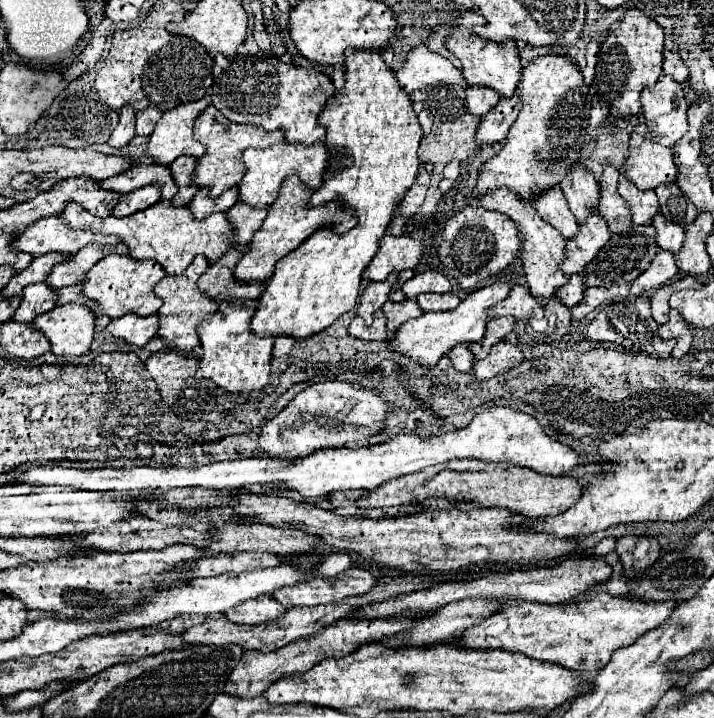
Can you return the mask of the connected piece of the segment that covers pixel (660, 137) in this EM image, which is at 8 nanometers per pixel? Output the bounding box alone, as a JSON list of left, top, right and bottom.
[642,74,688,146]

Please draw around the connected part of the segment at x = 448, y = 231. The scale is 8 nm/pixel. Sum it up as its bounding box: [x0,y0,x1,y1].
[438,206,522,298]

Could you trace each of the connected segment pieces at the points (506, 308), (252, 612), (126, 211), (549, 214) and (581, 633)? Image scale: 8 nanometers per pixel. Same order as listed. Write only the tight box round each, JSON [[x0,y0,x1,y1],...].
[[492,284,544,318],[226,596,286,624],[112,184,160,216],[534,188,578,240],[460,592,674,672]]

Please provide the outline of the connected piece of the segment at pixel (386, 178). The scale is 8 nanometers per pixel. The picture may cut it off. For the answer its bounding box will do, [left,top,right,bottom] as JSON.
[252,50,422,338]

